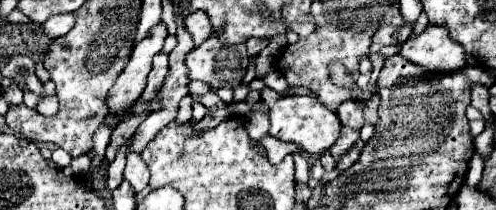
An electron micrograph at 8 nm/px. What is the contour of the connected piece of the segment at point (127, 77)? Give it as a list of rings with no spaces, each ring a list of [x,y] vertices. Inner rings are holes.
[[[160,21],[156,27],[152,27],[152,31],[148,31],[148,35],[140,43],[134,45],[130,61],[122,75],[116,79],[108,97],[108,107],[110,111],[116,111],[118,117],[126,115],[136,99],[142,95],[148,71],[152,69],[152,57],[160,53],[166,37],[168,27]]]

